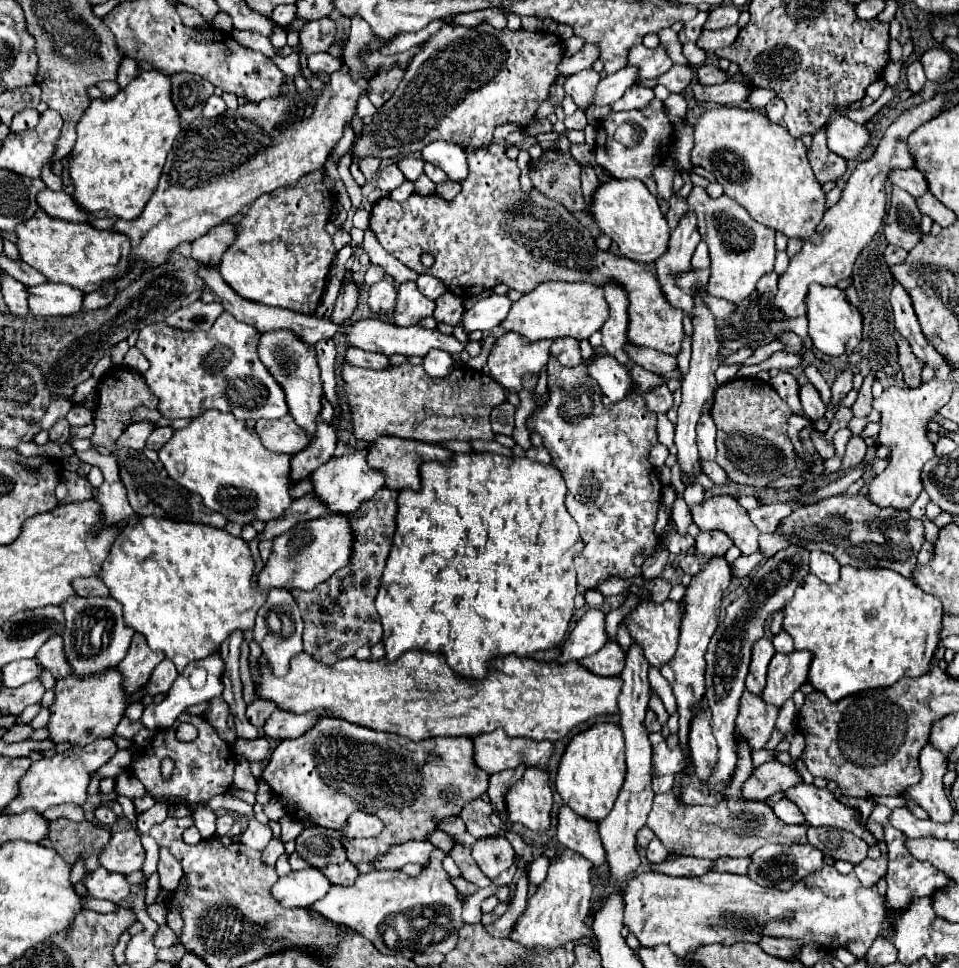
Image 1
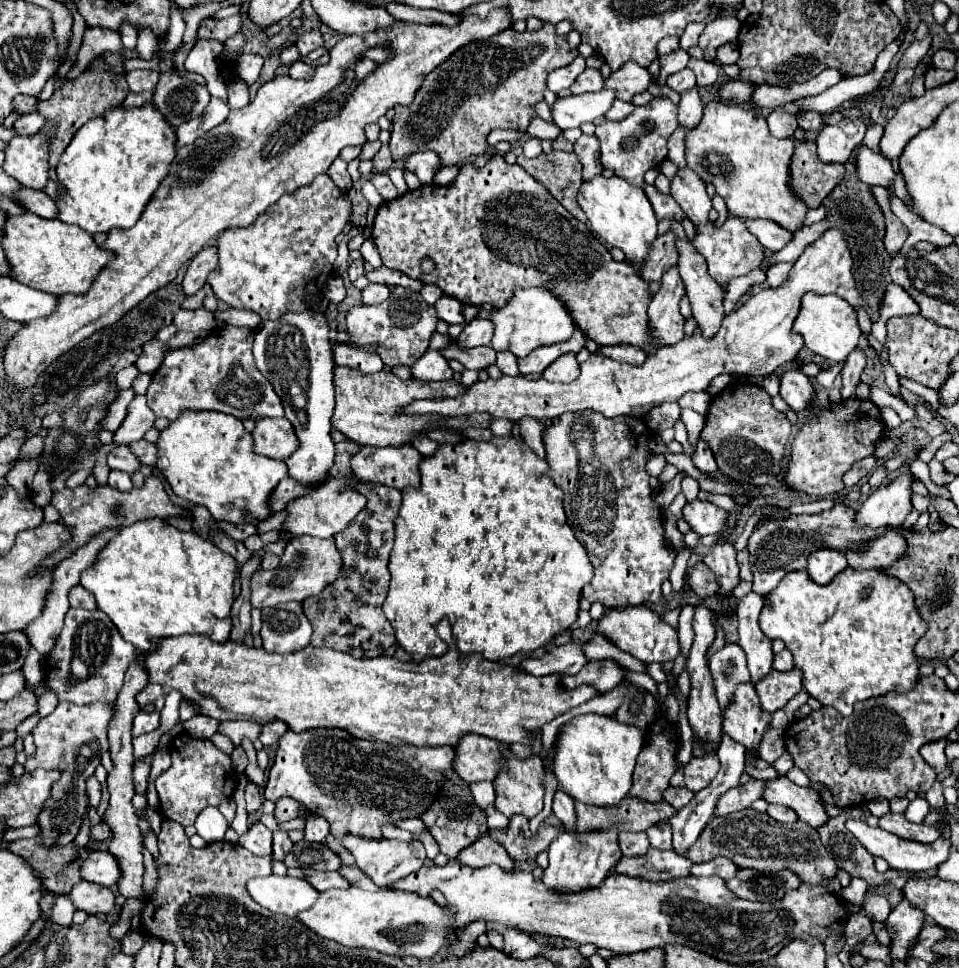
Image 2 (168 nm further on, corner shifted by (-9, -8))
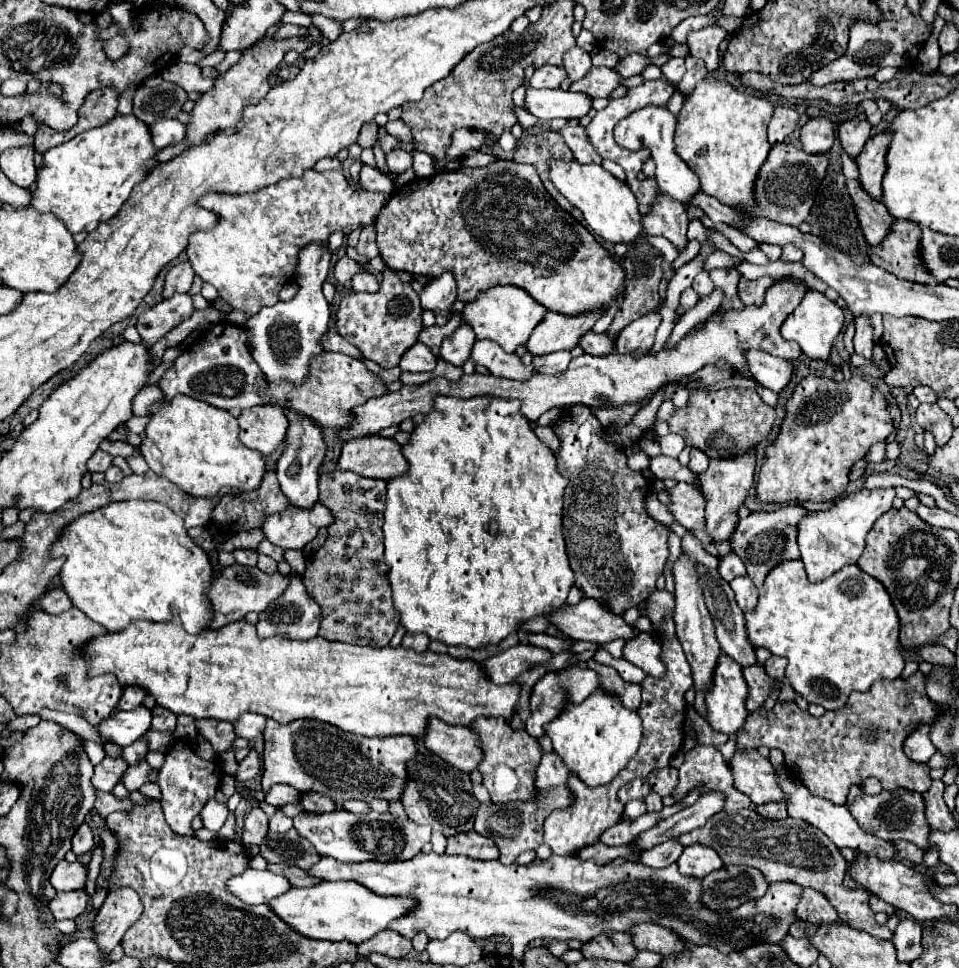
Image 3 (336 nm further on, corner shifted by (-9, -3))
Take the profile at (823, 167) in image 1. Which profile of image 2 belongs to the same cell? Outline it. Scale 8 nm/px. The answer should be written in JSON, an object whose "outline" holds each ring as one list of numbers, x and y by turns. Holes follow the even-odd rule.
{"outline":[[815,142,799,144,791,156,791,188,807,202,807,208,817,208,843,176,843,164,819,162]]}

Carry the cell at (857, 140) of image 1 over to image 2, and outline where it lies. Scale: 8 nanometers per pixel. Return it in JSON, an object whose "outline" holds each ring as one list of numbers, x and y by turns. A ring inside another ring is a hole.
{"outline":[[843,118,835,126,823,126,817,134,817,156,821,162,847,162,851,152,861,146,865,124,859,118]]}

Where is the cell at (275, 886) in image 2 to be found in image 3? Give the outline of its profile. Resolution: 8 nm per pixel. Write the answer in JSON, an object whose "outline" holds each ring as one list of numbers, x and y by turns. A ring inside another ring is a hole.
{"outline":[[247,869,245,873,231,877,229,889,247,905,259,905,287,893,291,889,291,883,287,877,275,875,271,871]]}

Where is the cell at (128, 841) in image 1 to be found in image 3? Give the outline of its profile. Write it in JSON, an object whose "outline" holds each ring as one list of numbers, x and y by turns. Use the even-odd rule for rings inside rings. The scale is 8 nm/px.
{"outline":[[65,859,57,863,57,867,51,873,51,885,57,891,75,891,75,889,85,889,87,885,87,877,89,877,89,869,75,861,75,863,67,863]]}

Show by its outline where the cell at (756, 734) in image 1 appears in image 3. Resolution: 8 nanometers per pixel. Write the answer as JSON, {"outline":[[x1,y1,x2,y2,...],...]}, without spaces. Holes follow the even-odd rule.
{"outline":[[721,655,715,669,715,687,705,697,711,727,727,735,739,733,749,717,745,707,747,693,749,687,743,677,743,667,729,655]]}

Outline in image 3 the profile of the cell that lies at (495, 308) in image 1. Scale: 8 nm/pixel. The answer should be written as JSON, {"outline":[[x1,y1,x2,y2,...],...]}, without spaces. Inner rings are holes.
{"outline":[[461,325,459,329,455,329,455,333,451,337,447,337,441,345,441,357,457,367,463,367,463,363,469,359,471,349,475,343,475,331,471,331,471,325]]}

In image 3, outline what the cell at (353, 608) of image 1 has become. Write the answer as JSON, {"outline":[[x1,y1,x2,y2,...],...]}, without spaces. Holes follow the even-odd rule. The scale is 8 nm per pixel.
{"outline":[[349,471,321,473,319,501,333,511,333,525,323,547,307,561,305,589,321,607,319,637,367,647,385,647,399,627,391,587,383,573,383,523,387,483]]}

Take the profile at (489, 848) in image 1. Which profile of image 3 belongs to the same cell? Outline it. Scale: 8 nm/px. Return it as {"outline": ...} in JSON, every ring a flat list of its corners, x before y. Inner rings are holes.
{"outline":[[475,831,459,833,447,839,447,855,465,855,471,859,497,859,499,847,489,837,483,837]]}

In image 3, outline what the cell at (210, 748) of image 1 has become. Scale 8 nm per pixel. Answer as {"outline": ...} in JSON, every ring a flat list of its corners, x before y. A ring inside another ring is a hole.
{"outline":[[177,741,175,745,171,745,171,749,165,755,165,763,159,769,159,777,157,777,157,785,161,787,161,807,165,813,165,821,169,823,169,827,179,833,179,835,193,835,191,829,191,821,199,815,201,807,215,797,215,793,221,787,221,765,211,759,203,759,195,753,195,749,183,741]]}

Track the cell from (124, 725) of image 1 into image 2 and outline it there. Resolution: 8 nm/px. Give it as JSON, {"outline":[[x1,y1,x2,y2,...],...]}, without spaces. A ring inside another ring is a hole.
{"outline":[[137,660,125,672,125,682,123,682,123,688,119,692,115,712,113,712,113,718,109,722,109,730,107,730,113,770,107,776,107,788,111,792,111,800,109,800,109,808,105,810,103,822,113,832,113,838,111,838,111,844,109,844,109,854,115,854,115,858,119,858,121,878,117,882,117,890,125,898,143,898,143,842,141,842,143,838,141,838,141,830,139,830,139,818,137,818,135,808,131,804,131,798,135,794,135,790,133,790,133,764,135,764,135,758,133,758,133,746,131,746,131,728,133,728,133,718,139,712,139,706,135,704,135,696,145,686,147,686,147,672,141,666,141,662]]}

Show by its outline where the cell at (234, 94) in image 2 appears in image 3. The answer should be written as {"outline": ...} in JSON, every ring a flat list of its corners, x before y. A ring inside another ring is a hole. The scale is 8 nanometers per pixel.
{"outline":[[175,61,175,63,167,65,167,69,163,69,163,79,181,85,187,93,191,93,191,91,205,93,205,91,211,91,215,87,215,83,211,79,201,77,201,71,197,65,183,63,183,61]]}

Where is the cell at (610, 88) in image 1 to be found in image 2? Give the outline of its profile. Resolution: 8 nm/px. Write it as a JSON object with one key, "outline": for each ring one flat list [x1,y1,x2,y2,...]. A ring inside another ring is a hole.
{"outline":[[599,90,595,94,583,94,583,96,567,96,557,98,551,106,551,118,553,124,557,124,561,130,577,128,585,122,593,122,597,116,603,116,609,106,615,100,613,90]]}

